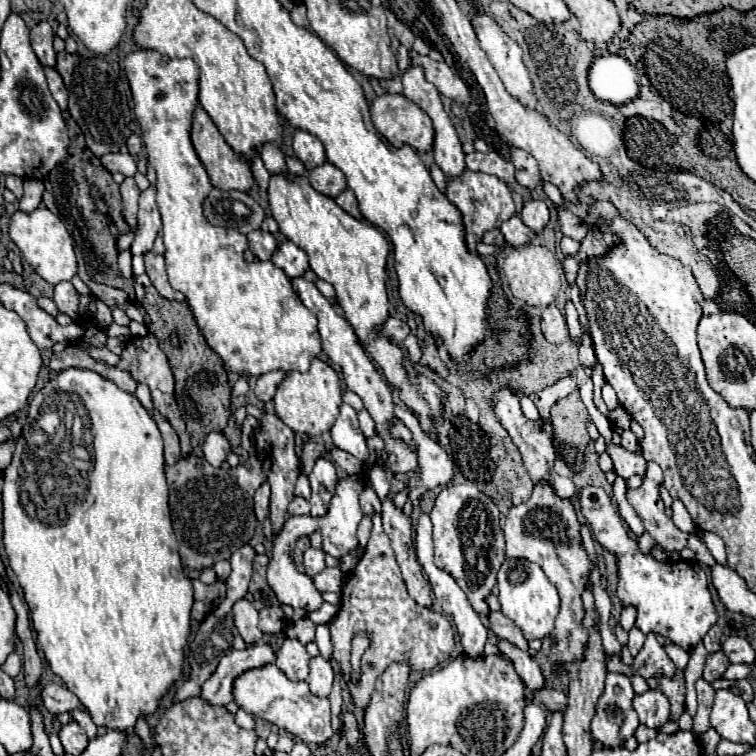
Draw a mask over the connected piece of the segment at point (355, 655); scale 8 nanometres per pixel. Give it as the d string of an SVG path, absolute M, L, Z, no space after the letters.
M362 634L362 636L356 636L352 640L352 678L358 680L358 666L360 666L360 656L362 652L366 650L366 644L368 644L368 636Z

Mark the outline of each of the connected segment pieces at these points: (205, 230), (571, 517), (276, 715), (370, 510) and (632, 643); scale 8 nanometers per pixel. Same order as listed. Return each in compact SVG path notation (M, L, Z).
M136 50L126 56L124 72L130 82L134 98L134 114L142 128L142 140L146 146L148 162L158 174L158 208L162 214L162 236L166 246L166 270L174 290L180 290L196 318L200 332L208 346L226 362L226 370L248 376L262 376L272 370L298 370L304 373L310 368L310 360L320 356L322 344L316 328L314 314L298 300L288 276L274 266L272 261L244 260L246 236L234 230L216 228L206 224L202 216L202 200L210 192L210 178L192 146L190 126L192 114L198 106L198 66L192 58L168 58L154 50Z
M538 484L532 496L520 506L512 506L504 520L504 538L506 538L506 556L524 558L538 564L550 582L558 588L560 594L560 614L556 618L554 638L556 646L552 646L550 660L558 668L562 660L582 658L582 648L586 646L586 628L582 626L582 588L590 586L590 560L586 550L582 548L580 524L576 520L576 510L570 500L560 498L550 484Z
M274 664L242 672L234 680L232 696L234 696L234 702L238 704L238 708L242 708L244 712L252 714L254 718L262 718L266 722L276 724L278 728L302 738L306 744L320 744L334 734L330 728L328 698L314 696L306 682L290 682L286 678L286 674L280 668L276 668Z
M370 486L364 488L364 492L360 496L360 504L362 504L362 512L370 518L380 512L380 500L378 500L378 496L374 494L374 490Z
M634 626L634 628L630 630L630 640L628 640L628 648L630 648L632 656L636 656L636 654L642 650L644 640L646 640L646 636L644 636L644 634Z

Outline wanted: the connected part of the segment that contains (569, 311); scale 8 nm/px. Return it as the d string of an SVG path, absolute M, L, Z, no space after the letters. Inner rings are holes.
M566 300L566 320L568 320L568 330L570 330L570 336L574 336L574 342L578 344L580 338L578 338L578 312L576 312L576 306L572 304L572 300Z

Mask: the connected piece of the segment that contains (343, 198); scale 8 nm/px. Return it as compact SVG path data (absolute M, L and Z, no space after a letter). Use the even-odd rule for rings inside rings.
M344 190L344 192L336 198L336 202L338 202L346 212L350 212L356 220L364 220L362 214L360 214L360 210L358 210L358 200L356 200L356 196L354 196L352 190Z

